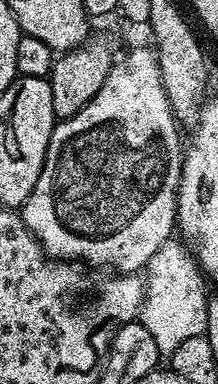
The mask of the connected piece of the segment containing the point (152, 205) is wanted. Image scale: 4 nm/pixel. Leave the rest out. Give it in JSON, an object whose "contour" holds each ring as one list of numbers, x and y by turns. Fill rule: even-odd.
{"contour":[[150,47,135,48,124,60,116,59,105,86,77,114,56,123,41,178,37,178,37,186,33,186,21,209,25,226,39,239,43,251,57,260,86,262,119,274,146,269,157,248,172,239,177,228,175,211,185,151,179,134,181,127,166,97,156,53]]}

